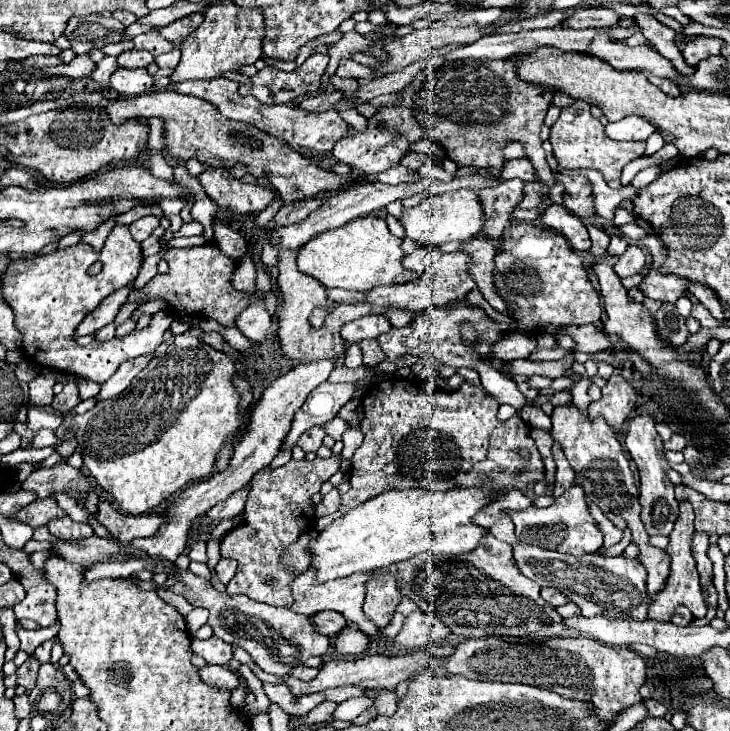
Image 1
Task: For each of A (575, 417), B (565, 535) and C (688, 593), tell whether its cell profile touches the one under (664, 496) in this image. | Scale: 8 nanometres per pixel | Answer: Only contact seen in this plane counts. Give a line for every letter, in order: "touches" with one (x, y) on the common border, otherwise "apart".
A: touches (640, 512)
B: apart
C: touches (676, 518)

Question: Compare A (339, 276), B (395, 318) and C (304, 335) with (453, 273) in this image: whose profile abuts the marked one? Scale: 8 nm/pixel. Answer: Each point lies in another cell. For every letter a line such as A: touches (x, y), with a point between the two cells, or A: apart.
A: touches (398, 283)
B: touches (403, 309)
C: touches (375, 307)

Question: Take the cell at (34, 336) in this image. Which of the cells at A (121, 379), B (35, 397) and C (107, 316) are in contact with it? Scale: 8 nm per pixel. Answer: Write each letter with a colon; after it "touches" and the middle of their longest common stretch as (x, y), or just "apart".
A: touches (123, 361)
B: touches (50, 369)
C: touches (98, 305)

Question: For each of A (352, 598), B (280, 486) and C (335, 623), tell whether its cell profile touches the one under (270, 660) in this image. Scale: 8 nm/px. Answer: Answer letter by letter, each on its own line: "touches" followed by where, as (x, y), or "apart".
A: touches (297, 614)
B: touches (255, 599)
C: touches (317, 631)

